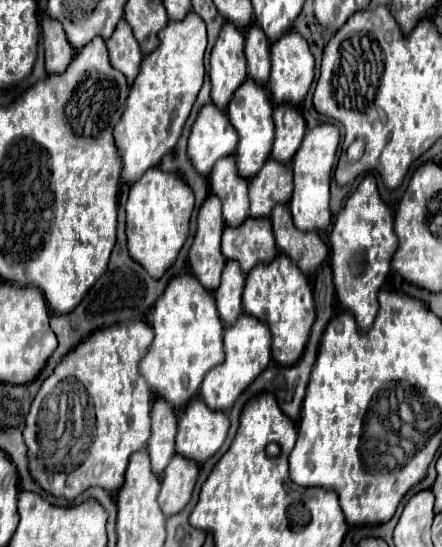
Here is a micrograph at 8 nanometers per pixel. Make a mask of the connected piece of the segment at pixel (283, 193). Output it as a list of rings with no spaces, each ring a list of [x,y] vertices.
[[[269,158],[261,172],[249,180],[249,216],[269,218],[275,204],[289,204],[293,192],[293,172],[287,164]]]

